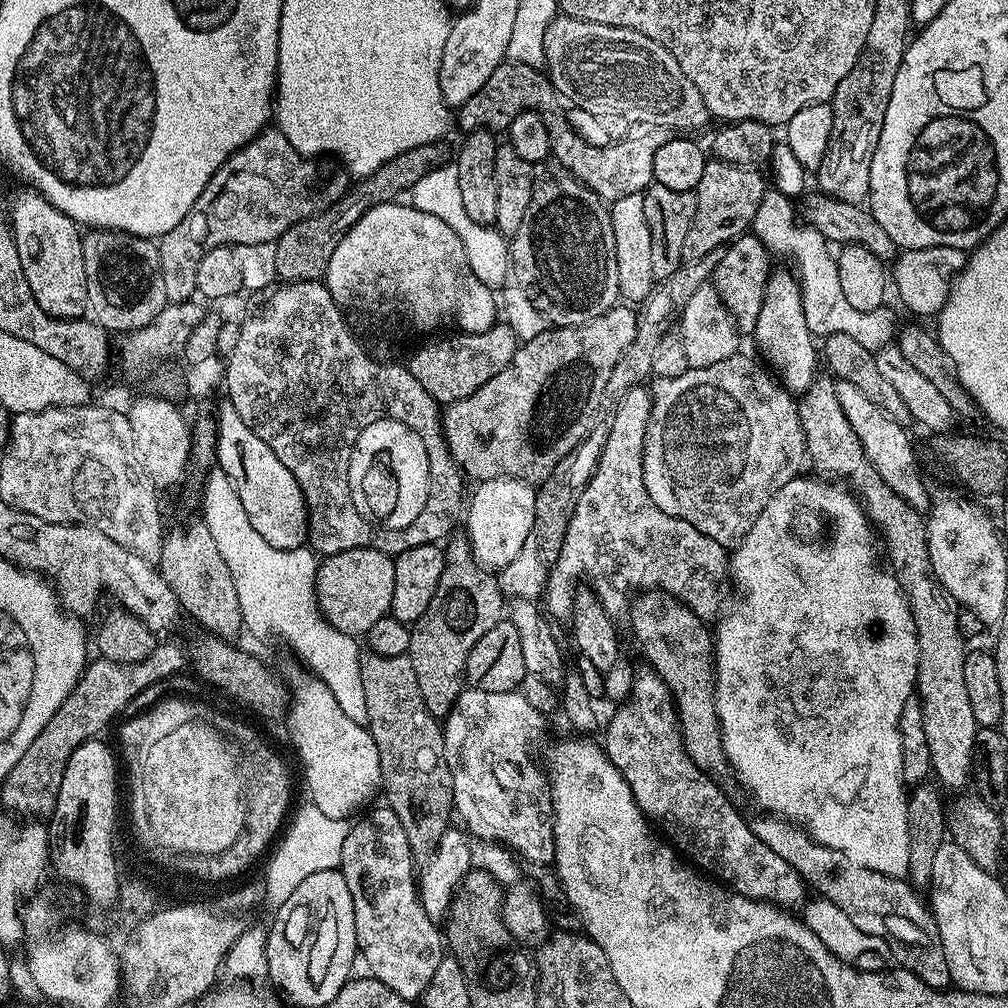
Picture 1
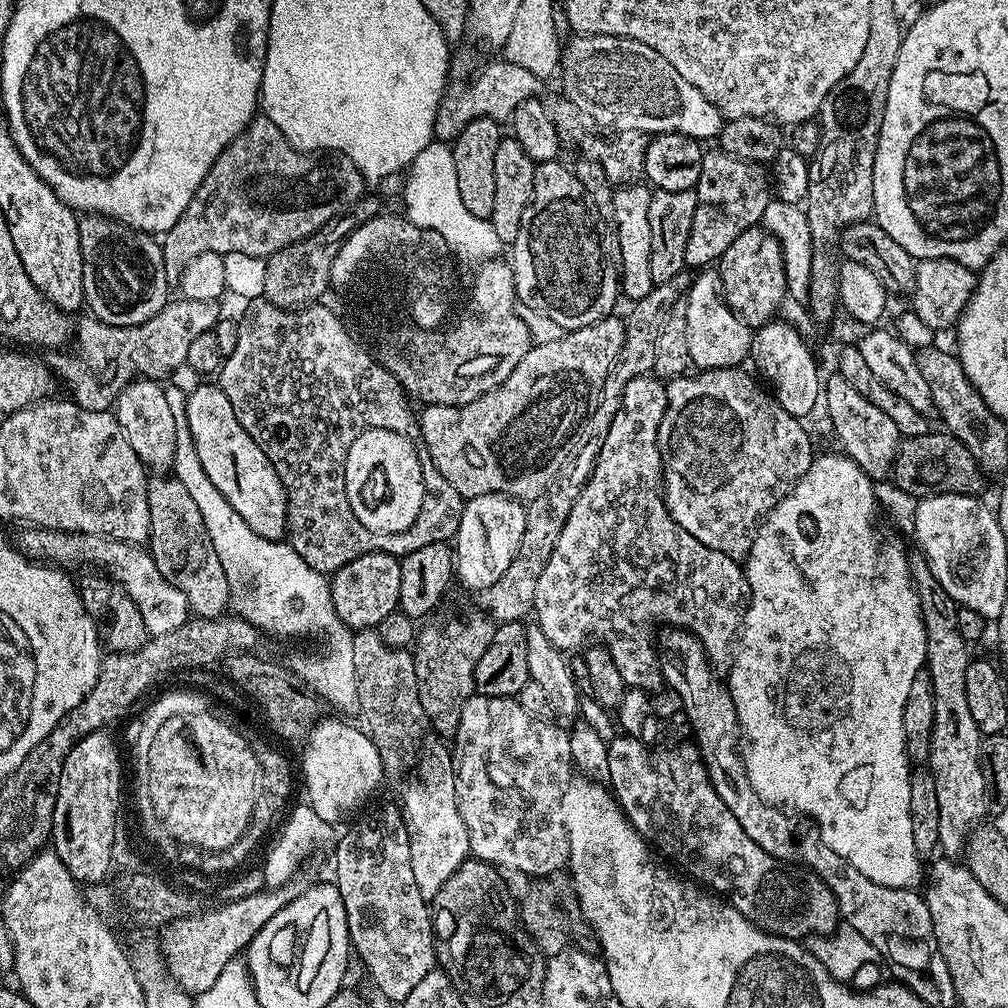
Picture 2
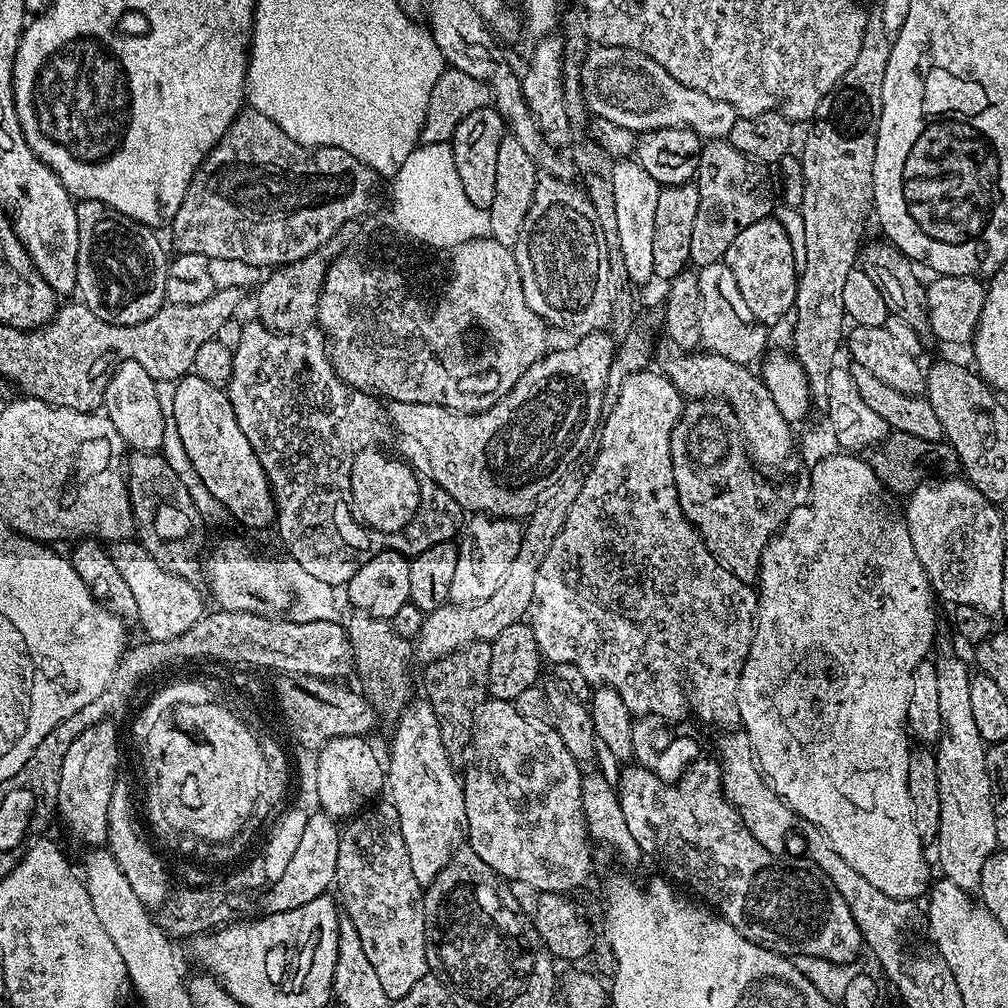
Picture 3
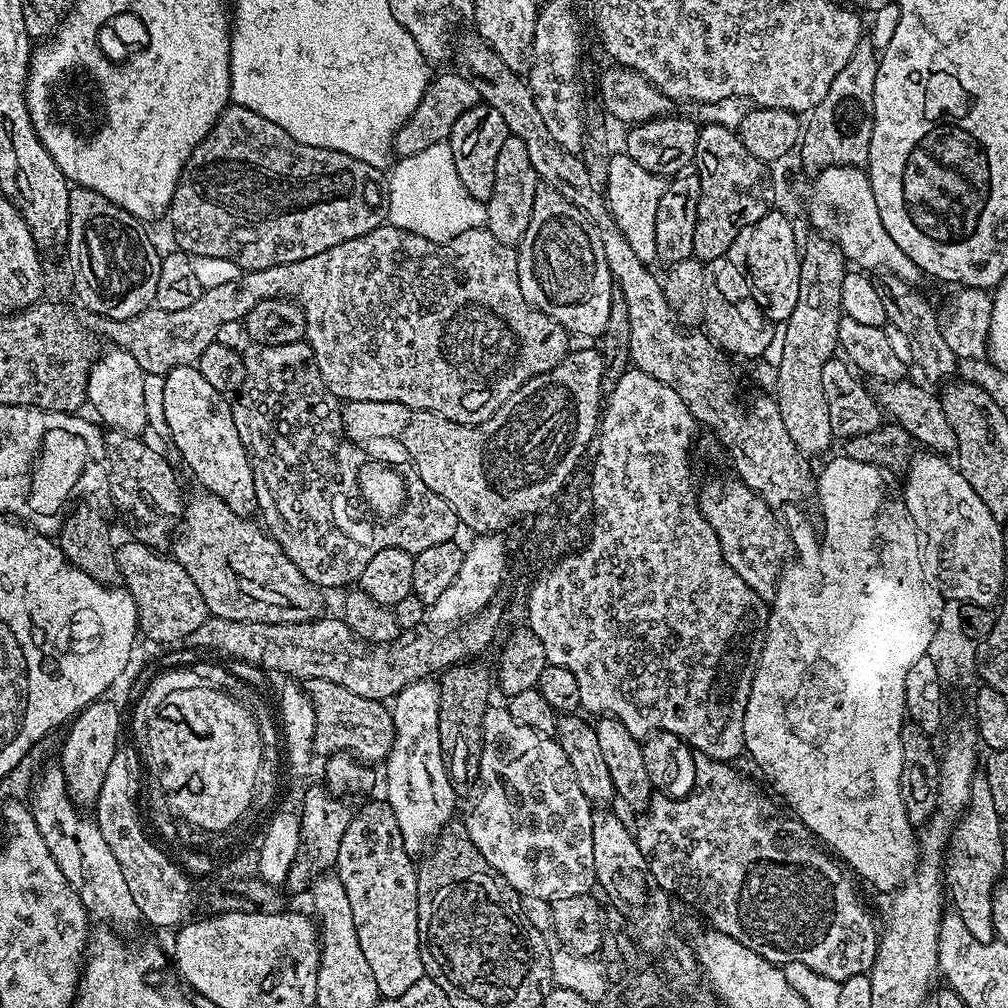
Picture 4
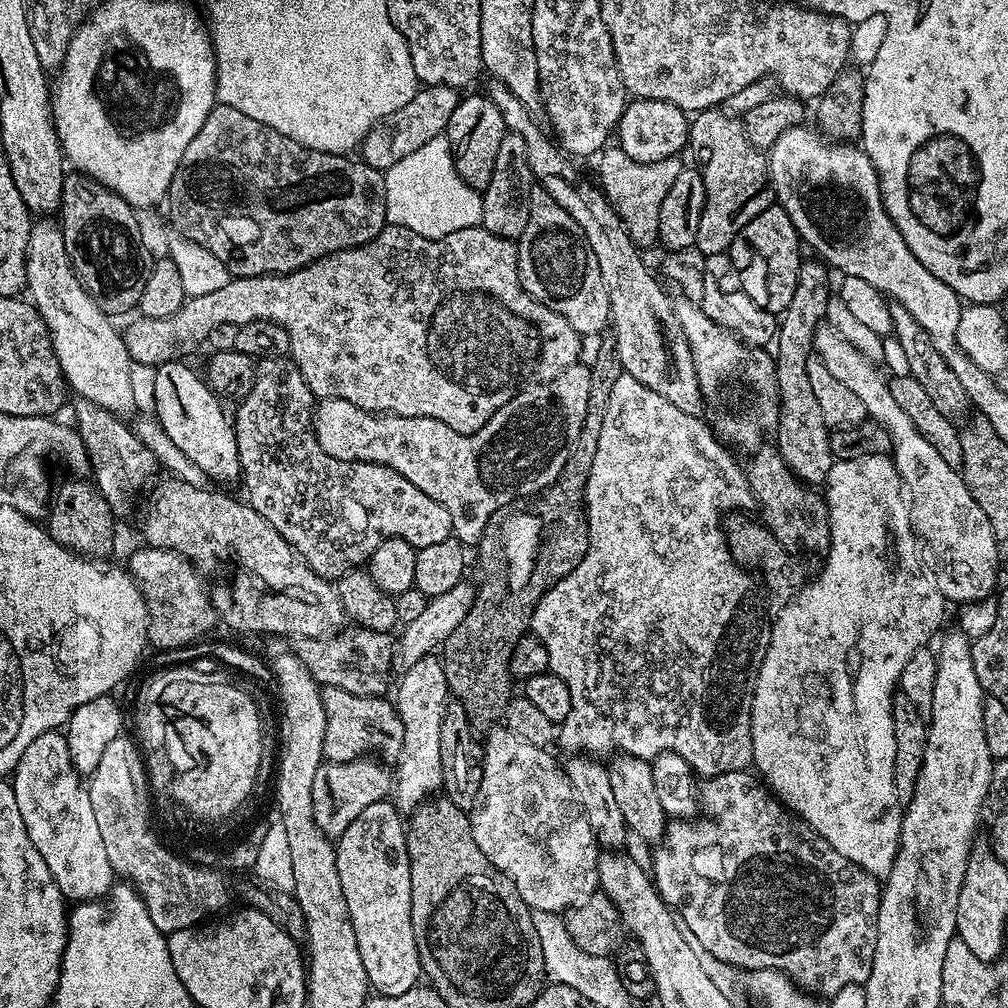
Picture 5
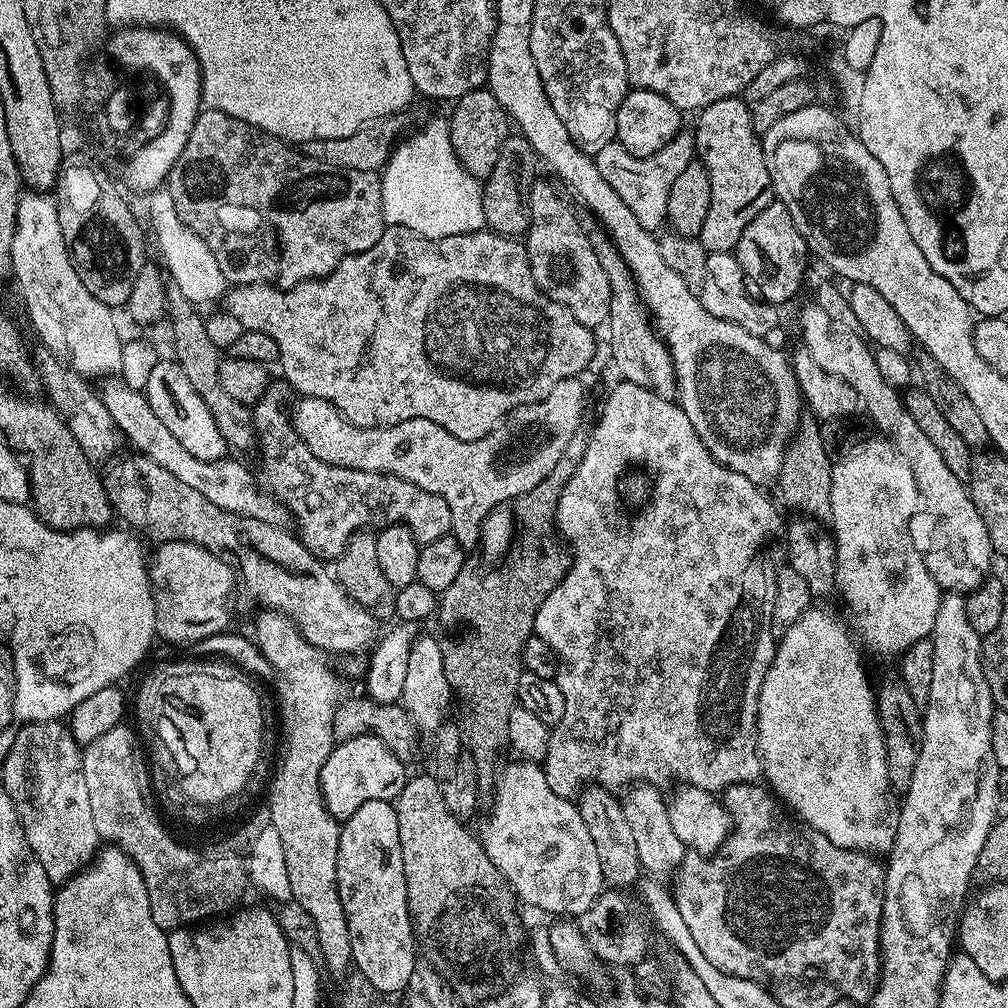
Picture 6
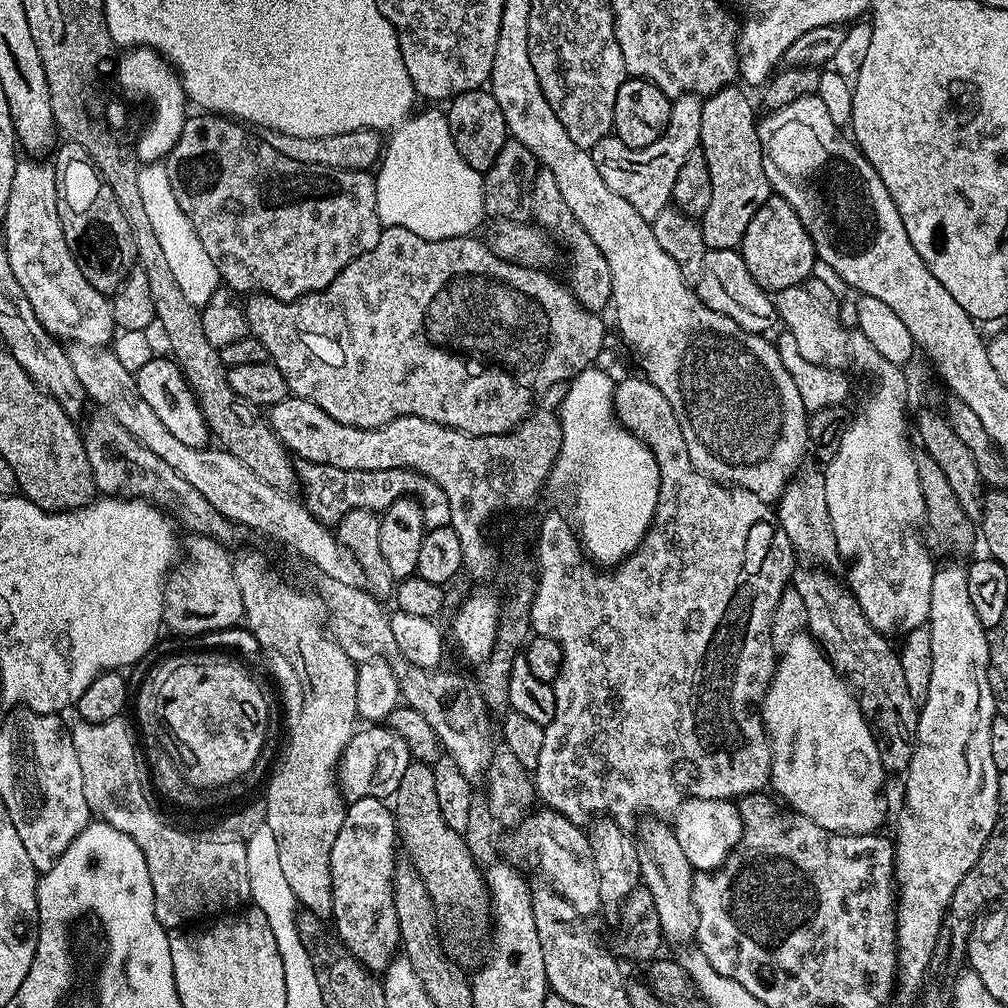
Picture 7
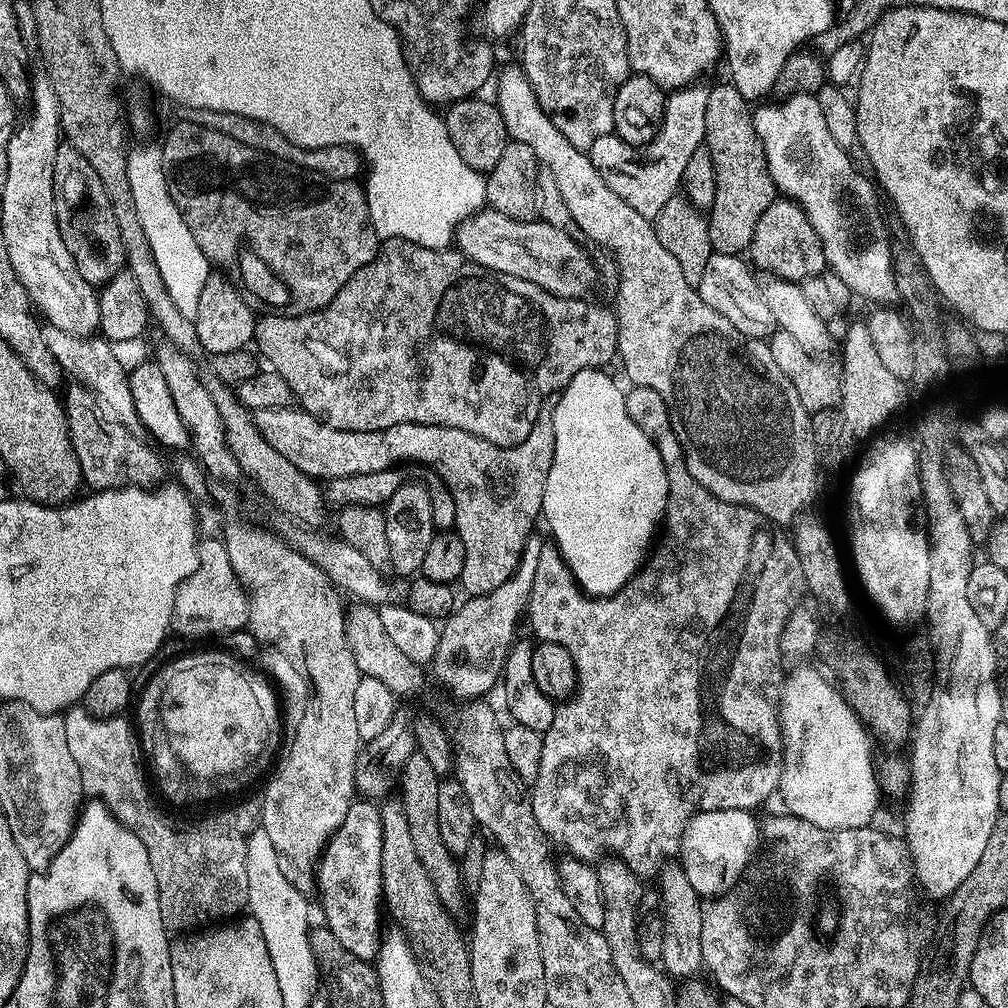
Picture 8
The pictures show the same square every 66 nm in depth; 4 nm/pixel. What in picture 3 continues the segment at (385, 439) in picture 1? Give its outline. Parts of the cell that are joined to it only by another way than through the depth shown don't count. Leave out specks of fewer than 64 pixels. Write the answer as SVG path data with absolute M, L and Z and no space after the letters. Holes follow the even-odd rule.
M359 450L351 470L353 516L365 527L380 532L401 533L415 515L420 500L420 481L416 470L407 461L396 459L378 450Z

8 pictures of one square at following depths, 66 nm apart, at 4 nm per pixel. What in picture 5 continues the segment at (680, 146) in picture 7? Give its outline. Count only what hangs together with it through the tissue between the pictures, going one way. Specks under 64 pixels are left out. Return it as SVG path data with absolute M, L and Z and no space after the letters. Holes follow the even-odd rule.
M618 146L605 147L599 153L599 160L599 187L619 214L632 241L641 249L647 250L652 243L655 245L659 241L658 214L662 210L662 202L666 199L666 193L669 192L674 178L678 178L682 167L681 161L671 156L662 162L634 162L634 158L627 156Z

